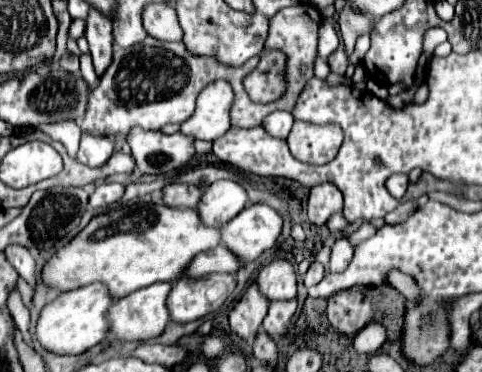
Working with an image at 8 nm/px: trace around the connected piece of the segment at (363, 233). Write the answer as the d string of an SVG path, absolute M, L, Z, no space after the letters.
M364 222L364 224L360 224L360 228L358 228L352 236L348 236L348 240L350 240L350 244L352 244L352 246L356 246L358 242L362 242L362 240L370 238L376 230L378 230L378 228L374 228L370 222Z

